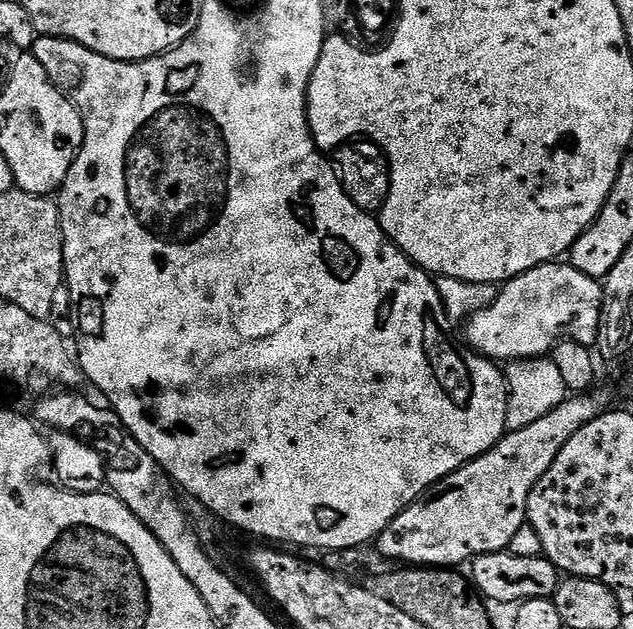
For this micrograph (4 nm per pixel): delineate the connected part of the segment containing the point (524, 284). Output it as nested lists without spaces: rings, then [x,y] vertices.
[[[569,263],[541,265],[505,282],[498,290],[497,300],[483,313],[470,318],[464,327],[465,344],[495,363],[513,363],[528,361],[531,357],[546,357],[560,341],[575,341],[581,345],[593,346],[598,339],[598,327],[602,324],[603,304],[604,285],[597,276],[582,273]]]

